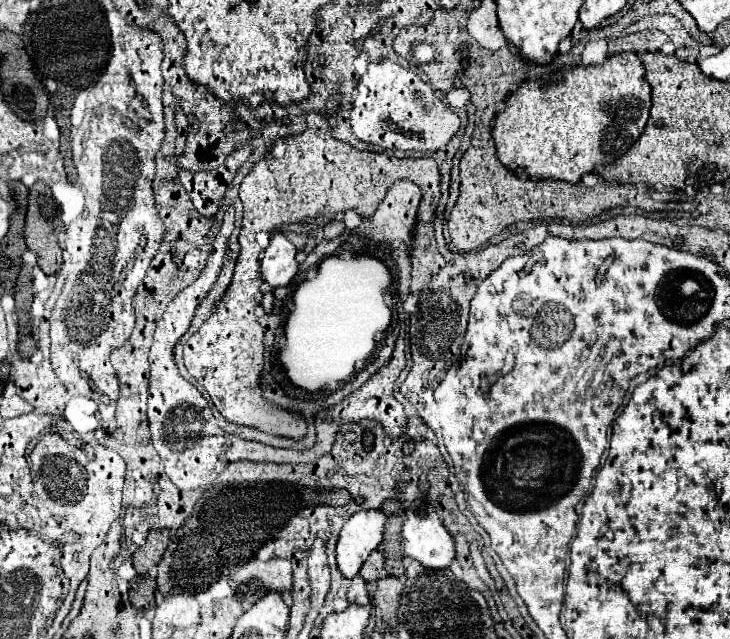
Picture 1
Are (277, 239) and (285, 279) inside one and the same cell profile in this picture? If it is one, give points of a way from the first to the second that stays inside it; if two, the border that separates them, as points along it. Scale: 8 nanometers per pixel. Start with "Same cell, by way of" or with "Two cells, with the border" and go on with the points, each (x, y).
Same cell, by way of (282, 257), (273, 277)

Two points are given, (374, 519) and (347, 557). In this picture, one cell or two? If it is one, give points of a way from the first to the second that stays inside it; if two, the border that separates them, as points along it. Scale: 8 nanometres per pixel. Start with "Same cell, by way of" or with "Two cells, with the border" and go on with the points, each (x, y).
Same cell, by way of (359, 539)

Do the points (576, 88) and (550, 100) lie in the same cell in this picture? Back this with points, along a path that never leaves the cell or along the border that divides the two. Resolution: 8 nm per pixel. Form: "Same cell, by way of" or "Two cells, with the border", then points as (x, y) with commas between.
Same cell, by way of (554, 93)

